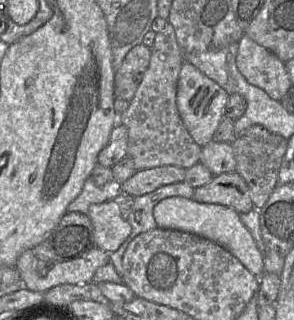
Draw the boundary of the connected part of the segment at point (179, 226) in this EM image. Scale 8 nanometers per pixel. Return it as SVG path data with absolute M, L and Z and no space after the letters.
M174 196L156 204L153 216L159 228L188 232L209 239L229 251L253 275L260 277L264 273L263 255L234 209Z

